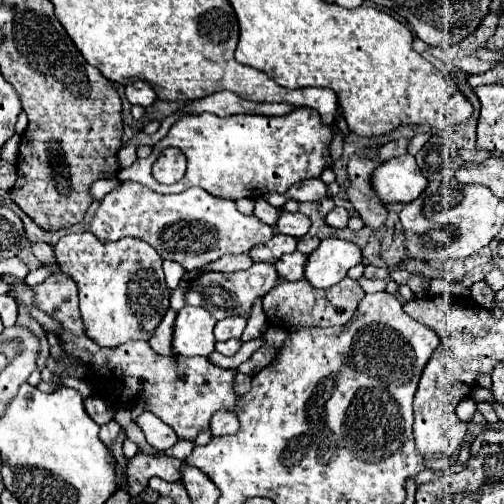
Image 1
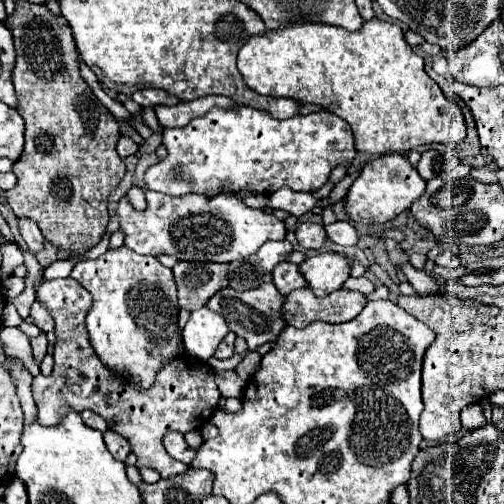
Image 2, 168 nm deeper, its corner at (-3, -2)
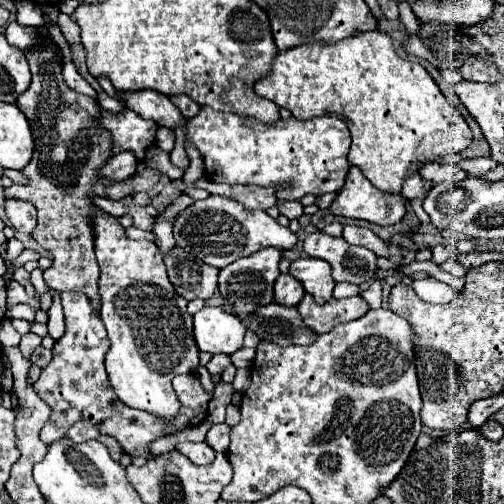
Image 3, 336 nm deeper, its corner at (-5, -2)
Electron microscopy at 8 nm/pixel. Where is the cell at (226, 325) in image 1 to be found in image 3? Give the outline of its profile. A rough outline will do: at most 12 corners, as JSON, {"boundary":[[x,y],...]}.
{"boundary":[[213,355],[207,369],[213,375],[221,375],[231,365],[229,355]]}

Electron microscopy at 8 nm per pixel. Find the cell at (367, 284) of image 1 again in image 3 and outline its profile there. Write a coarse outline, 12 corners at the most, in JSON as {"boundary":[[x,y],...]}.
{"boundary":[[337,283],[333,297],[359,295],[359,287],[351,283]]}

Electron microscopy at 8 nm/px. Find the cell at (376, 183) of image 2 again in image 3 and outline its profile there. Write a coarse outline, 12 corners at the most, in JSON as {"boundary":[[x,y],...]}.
{"boundary":[[359,167],[331,203],[335,215],[395,225],[403,193],[373,187]]}

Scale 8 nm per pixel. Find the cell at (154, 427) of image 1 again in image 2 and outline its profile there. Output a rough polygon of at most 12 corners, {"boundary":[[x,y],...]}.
{"boundary":[[177,431],[167,433],[163,439],[167,453],[173,459],[191,465],[195,449]]}

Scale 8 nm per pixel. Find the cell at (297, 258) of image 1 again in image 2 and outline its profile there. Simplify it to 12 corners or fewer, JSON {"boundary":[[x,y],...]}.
{"boundary":[[283,261],[273,271],[273,283],[283,295],[305,287],[295,263]]}

